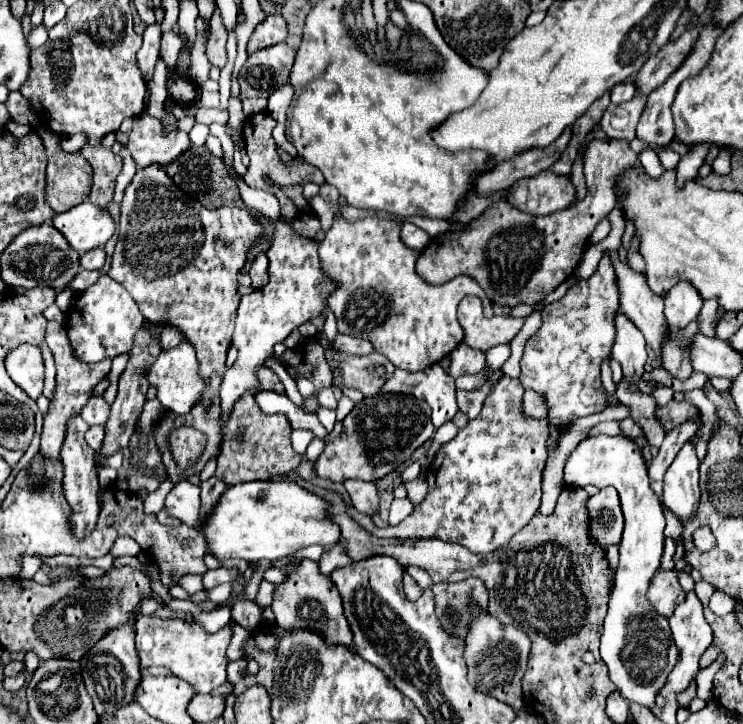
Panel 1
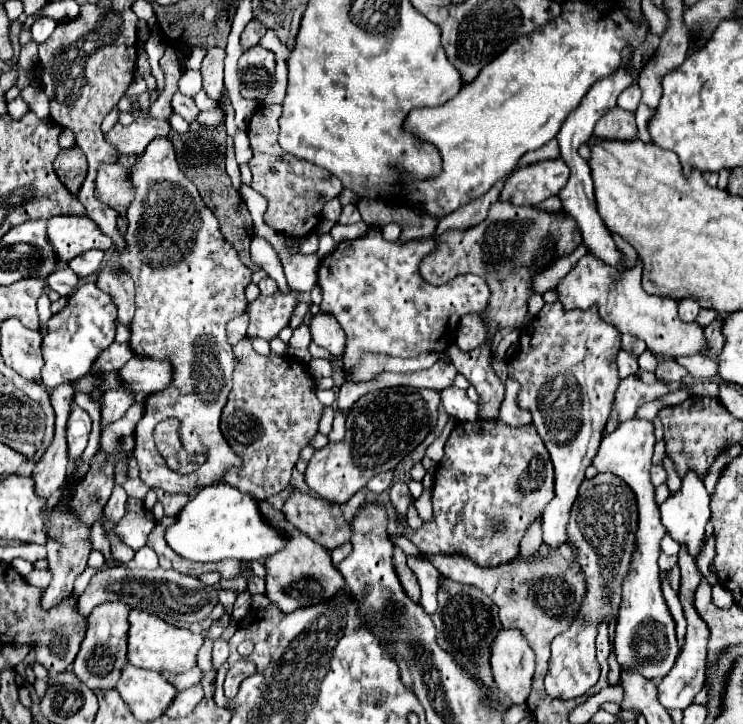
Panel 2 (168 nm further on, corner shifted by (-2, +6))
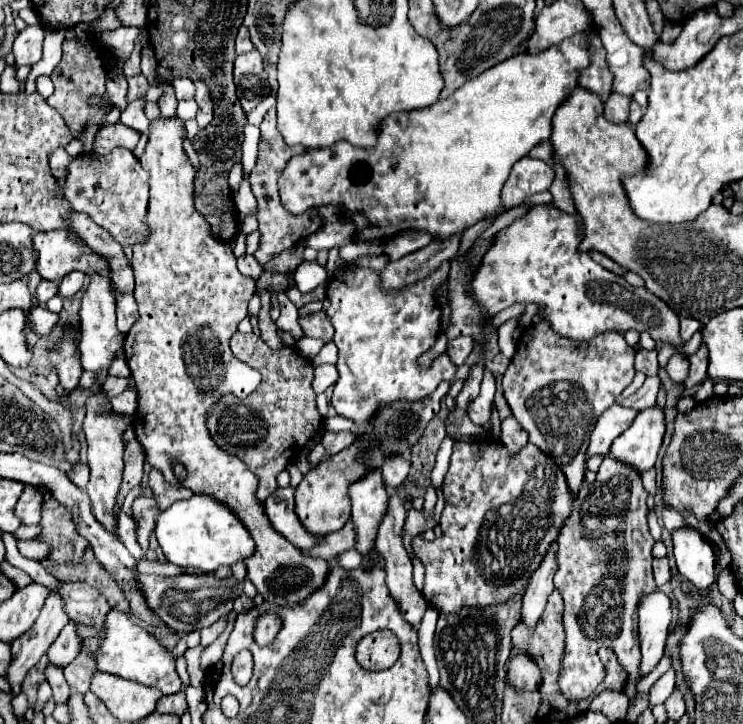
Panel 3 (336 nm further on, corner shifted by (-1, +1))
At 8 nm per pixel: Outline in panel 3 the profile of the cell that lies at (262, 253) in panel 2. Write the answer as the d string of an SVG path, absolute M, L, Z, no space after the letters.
M285 290L283 292L277 292L277 300L279 300L279 310L281 310L279 320L275 322L277 328L289 332L295 340L299 340L303 336L303 330L301 330L299 320L297 320L299 318L299 312L297 312L295 304L287 298L287 292Z

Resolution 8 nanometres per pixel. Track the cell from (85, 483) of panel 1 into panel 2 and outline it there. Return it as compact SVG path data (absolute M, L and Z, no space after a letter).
M64 485L62 489L62 503L58 507L54 507L54 511L50 513L50 519L48 519L48 525L50 525L50 531L48 531L48 543L46 543L46 549L48 549L48 555L46 555L46 561L48 561L48 569L52 571L52 581L50 585L44 589L42 597L40 597L40 605L42 609L52 609L56 607L60 601L64 601L72 589L74 589L74 581L78 579L78 575L86 569L86 561L88 561L88 555L90 555L90 543L88 543L88 535L90 535L90 529L72 513L66 511L66 503L68 503L68 485Z

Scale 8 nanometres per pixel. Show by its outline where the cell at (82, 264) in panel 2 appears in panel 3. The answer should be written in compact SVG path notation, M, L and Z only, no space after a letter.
M69 272L69 276L65 276L59 284L59 296L63 298L73 296L83 288L83 282L85 282L85 272Z

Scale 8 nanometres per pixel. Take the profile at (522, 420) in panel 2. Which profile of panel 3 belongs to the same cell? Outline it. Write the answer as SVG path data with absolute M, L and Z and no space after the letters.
M513 416L501 420L501 442L509 448L511 454L517 454L527 444L527 432Z

